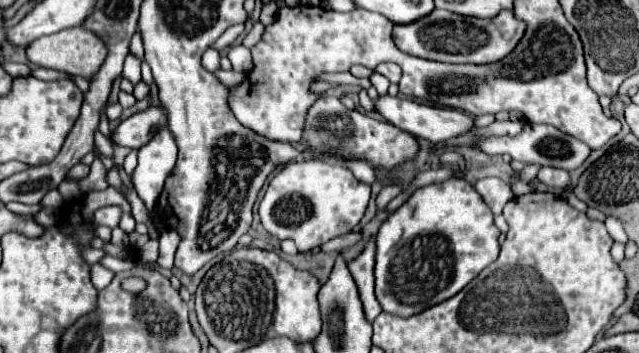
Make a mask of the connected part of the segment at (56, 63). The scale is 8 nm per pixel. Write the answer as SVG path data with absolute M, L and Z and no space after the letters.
M72 27L72 29L64 29L60 33L48 35L48 37L40 37L26 47L26 59L32 65L46 67L46 69L56 69L56 71L62 71L70 75L82 75L89 80L99 70L104 57L106 57L104 43L100 41L100 37L86 31L84 27Z

